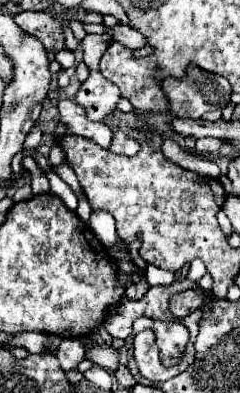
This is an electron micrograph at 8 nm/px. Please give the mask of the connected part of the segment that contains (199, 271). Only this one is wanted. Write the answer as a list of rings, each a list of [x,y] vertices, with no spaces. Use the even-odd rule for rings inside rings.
[[[196,258],[190,263],[187,279],[198,282],[207,273],[206,266],[201,259]]]

